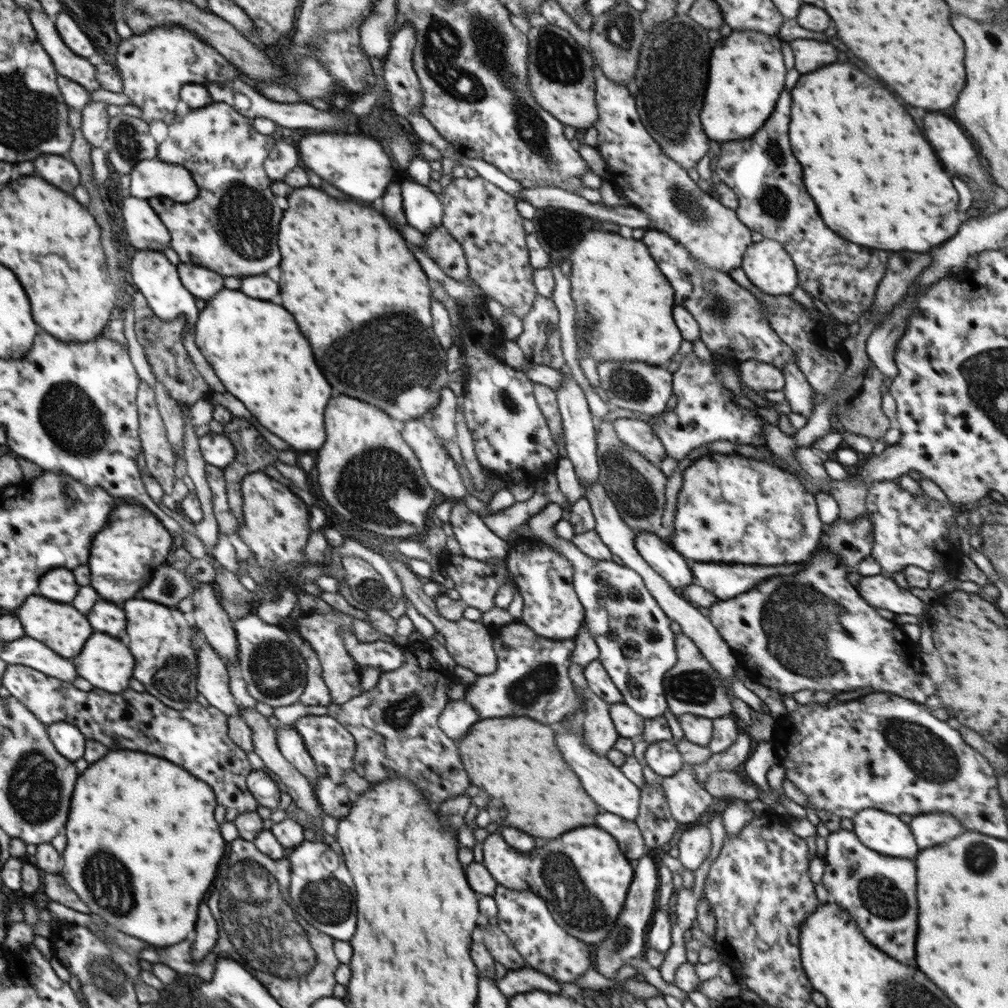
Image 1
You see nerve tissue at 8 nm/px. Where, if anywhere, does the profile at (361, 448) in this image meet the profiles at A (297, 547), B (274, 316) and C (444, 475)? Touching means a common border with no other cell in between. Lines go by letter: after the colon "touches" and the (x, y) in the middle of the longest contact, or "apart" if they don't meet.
A: apart
B: touches (324, 424)
C: touches (418, 461)

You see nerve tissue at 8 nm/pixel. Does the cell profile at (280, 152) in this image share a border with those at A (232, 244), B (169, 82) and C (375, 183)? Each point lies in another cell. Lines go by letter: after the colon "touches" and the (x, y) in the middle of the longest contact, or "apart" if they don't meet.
A: touches (267, 157)
B: apart
C: touches (299, 158)

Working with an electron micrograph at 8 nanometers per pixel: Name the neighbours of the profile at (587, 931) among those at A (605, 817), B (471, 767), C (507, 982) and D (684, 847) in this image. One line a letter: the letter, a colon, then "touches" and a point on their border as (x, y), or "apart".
A: touches (615, 841)
B: touches (571, 829)
C: apart
D: apart

